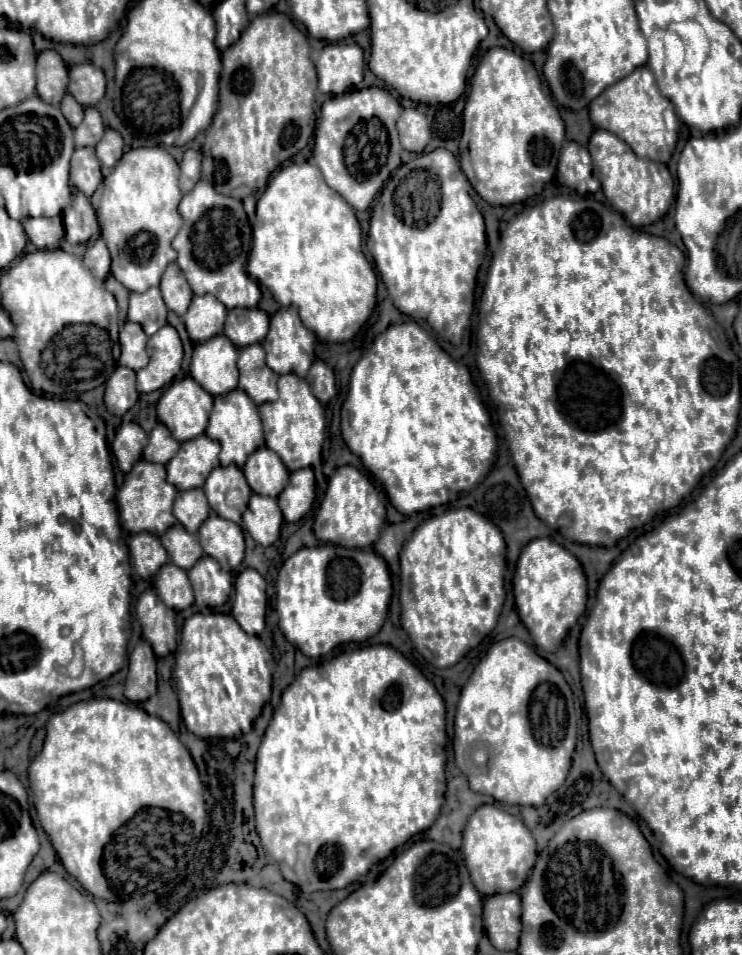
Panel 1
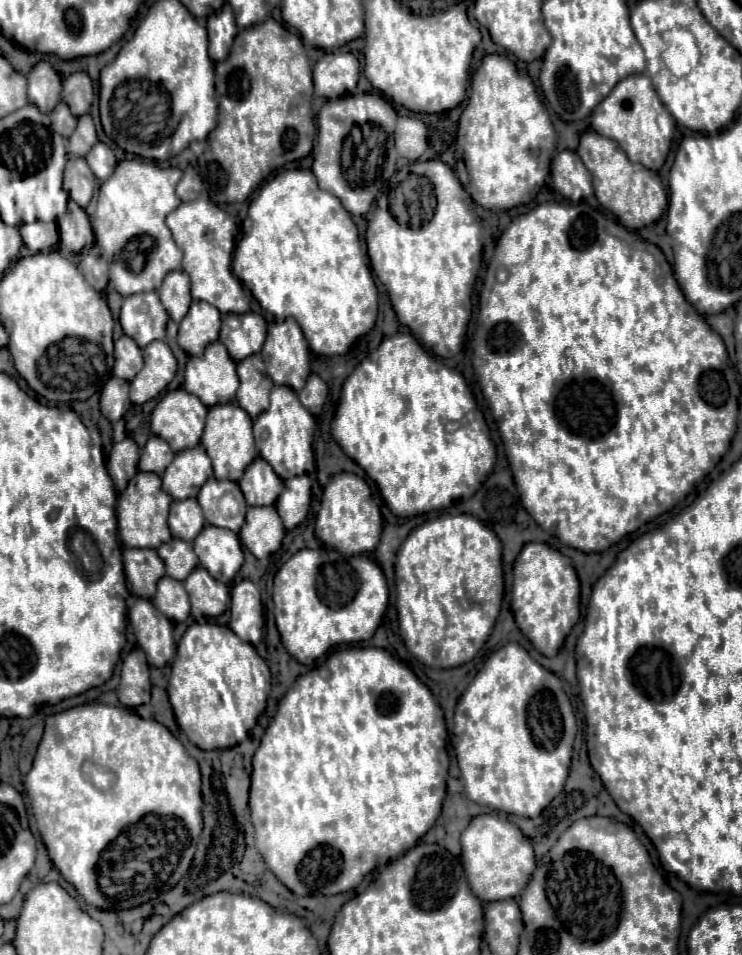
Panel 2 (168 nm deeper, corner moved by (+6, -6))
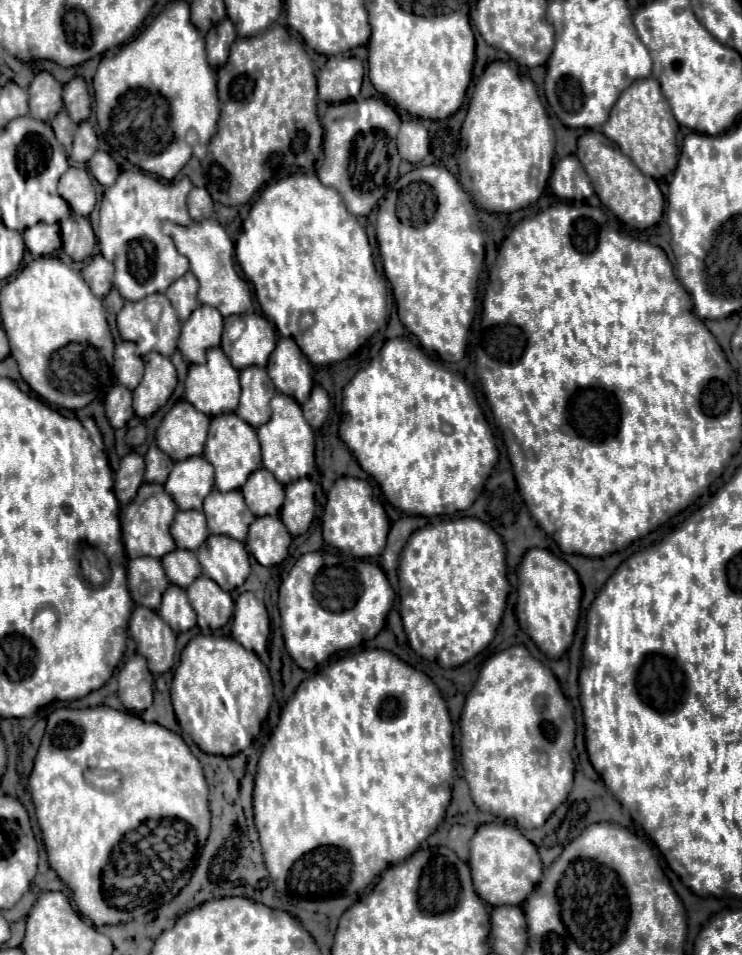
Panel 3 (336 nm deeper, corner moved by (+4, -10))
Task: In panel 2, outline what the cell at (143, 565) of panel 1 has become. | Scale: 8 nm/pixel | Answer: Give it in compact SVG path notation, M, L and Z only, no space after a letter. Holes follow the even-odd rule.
M126 548L122 556L124 556L126 584L130 592L142 598L152 598L158 578L164 576L164 562L158 558L156 550Z

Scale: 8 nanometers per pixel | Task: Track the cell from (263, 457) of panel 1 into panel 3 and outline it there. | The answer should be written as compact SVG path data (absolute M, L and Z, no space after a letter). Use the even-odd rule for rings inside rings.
M264 468L250 474L248 482L242 486L242 494L254 516L278 514L284 502L284 486Z

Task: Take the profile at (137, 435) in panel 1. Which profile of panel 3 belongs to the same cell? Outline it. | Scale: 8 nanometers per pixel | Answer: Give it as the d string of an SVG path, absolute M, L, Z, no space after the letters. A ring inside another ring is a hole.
M136 452L126 454L118 466L118 472L114 474L114 490L122 508L136 496L136 490L142 484L142 480L144 480L144 458Z

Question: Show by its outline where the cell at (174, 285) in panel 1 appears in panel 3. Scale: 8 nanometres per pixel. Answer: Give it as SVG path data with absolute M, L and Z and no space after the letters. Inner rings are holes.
M186 272L182 278L178 278L174 284L170 284L170 288L166 290L166 298L172 302L174 310L178 312L178 318L182 322L198 306L196 292L198 292L198 282L192 272Z

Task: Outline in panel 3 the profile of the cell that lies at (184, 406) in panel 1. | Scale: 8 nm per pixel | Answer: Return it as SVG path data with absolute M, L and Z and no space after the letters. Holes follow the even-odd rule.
M176 402L160 426L156 428L156 442L172 460L198 456L204 450L210 416L196 410L190 402Z

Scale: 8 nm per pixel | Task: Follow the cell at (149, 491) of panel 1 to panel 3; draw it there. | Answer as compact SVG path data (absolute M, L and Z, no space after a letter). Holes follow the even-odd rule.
M144 482L136 494L136 498L124 508L120 516L120 526L122 526L122 540L128 558L138 558L138 556L154 556L162 558L168 550L174 550L176 544L172 542L170 536L170 524L176 514L178 506L170 494L164 492L162 484L154 482Z

